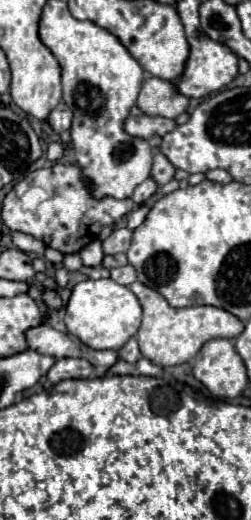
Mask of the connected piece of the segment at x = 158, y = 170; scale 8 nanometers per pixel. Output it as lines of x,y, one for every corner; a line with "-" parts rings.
160,151
154,153
154,165
152,165
152,177
156,179
158,185
166,185
174,177
174,165
164,157

